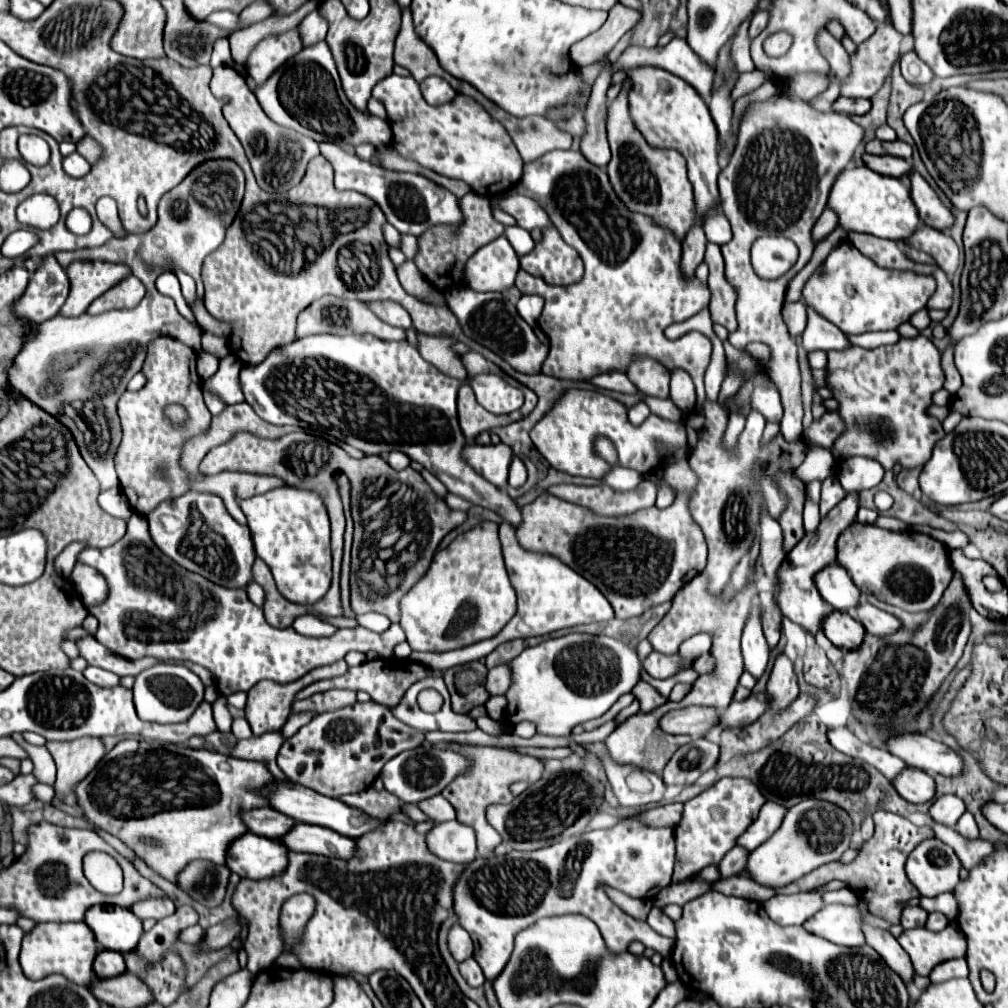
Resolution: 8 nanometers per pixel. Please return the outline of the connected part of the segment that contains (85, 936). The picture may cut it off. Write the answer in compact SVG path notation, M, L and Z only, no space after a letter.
M66 922L66 924L36 924L32 932L26 934L20 952L20 966L24 974L32 980L46 978L50 974L64 974L68 980L90 988L94 984L94 958L100 952L96 936L84 922Z

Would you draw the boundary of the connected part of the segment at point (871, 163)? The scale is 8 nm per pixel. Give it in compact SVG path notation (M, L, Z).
M864 154L862 156L864 164L872 168L874 172L880 172L884 176L894 176L894 178L904 178L912 172L912 164L902 160L902 158L892 158L892 156L872 156Z

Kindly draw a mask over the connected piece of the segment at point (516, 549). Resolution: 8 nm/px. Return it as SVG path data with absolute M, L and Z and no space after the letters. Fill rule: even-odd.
M508 522L500 524L498 530L500 544L502 544L502 554L506 562L506 570L510 574L510 582L518 594L518 612L516 616L504 626L504 630L490 640L460 648L460 650L448 650L444 654L426 654L426 652L414 652L410 658L434 668L434 670L448 670L452 666L472 662L486 658L496 646L502 642L510 642L516 638L530 638L530 636L546 636L556 630L572 628L578 624L592 624L592 622L608 622L614 618L614 610L610 602L604 598L602 592L598 592L596 586L592 586L586 578L576 574L572 568L562 564L550 554L536 554L536 552L526 552L520 548L514 536L514 528Z

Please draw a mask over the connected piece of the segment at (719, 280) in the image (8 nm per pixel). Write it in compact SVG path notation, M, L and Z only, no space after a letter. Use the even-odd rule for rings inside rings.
M708 244L704 260L708 262L708 268L710 268L708 286L712 290L712 300L710 300L712 322L722 324L728 332L734 332L736 330L736 316L734 316L736 290L724 276L724 258L720 254L720 246Z

